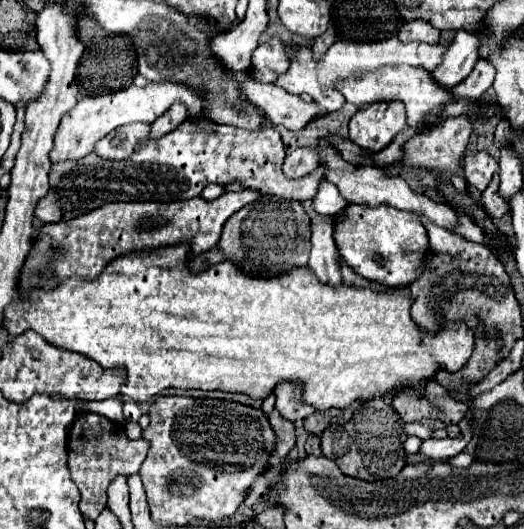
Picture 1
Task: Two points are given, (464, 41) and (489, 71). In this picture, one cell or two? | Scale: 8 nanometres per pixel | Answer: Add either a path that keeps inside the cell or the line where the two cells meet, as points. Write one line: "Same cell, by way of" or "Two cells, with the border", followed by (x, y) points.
Two cells, with the border (452, 89), (456, 85), (458, 85), (458, 83), (461, 83), (472, 72), (473, 66), (477, 65), (479, 58)

